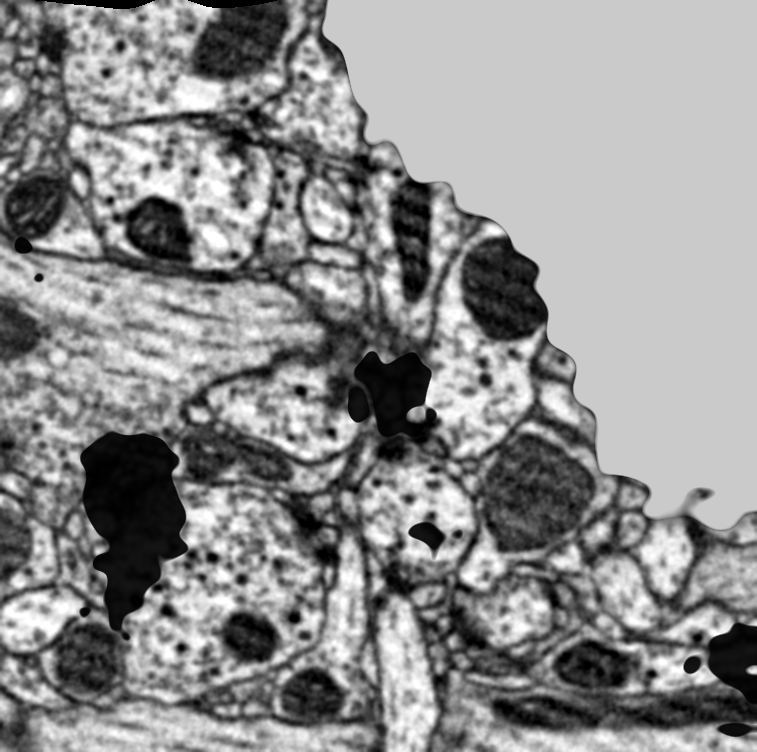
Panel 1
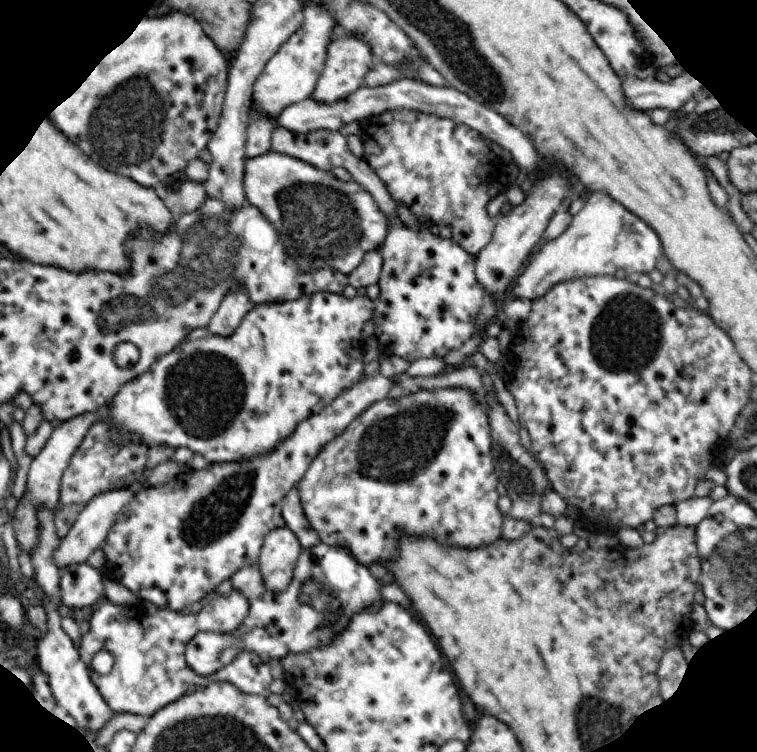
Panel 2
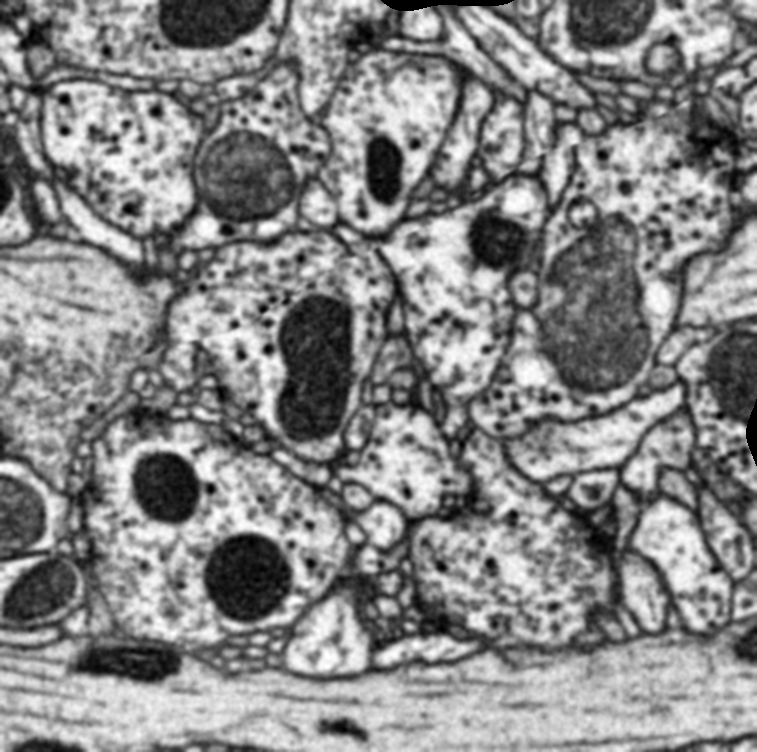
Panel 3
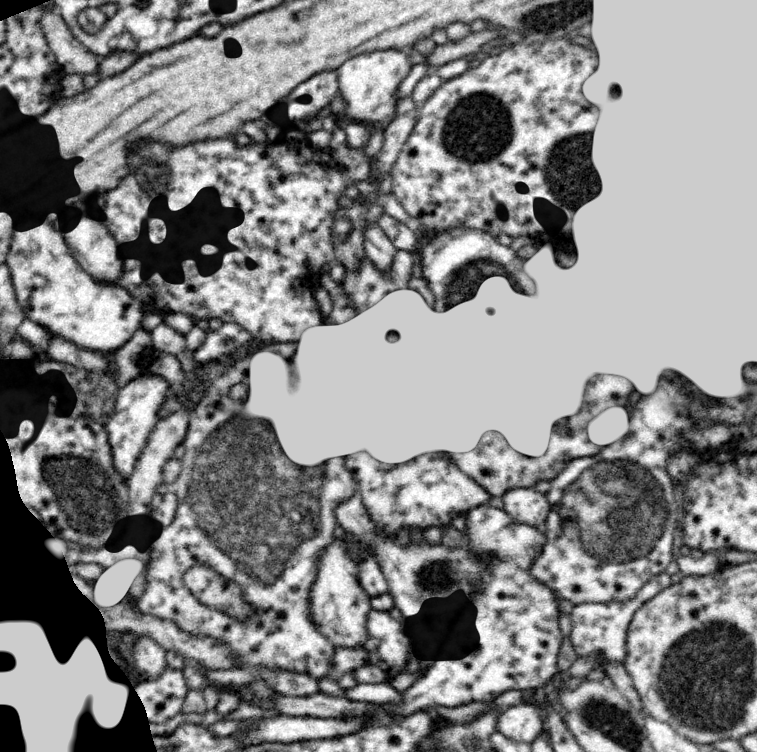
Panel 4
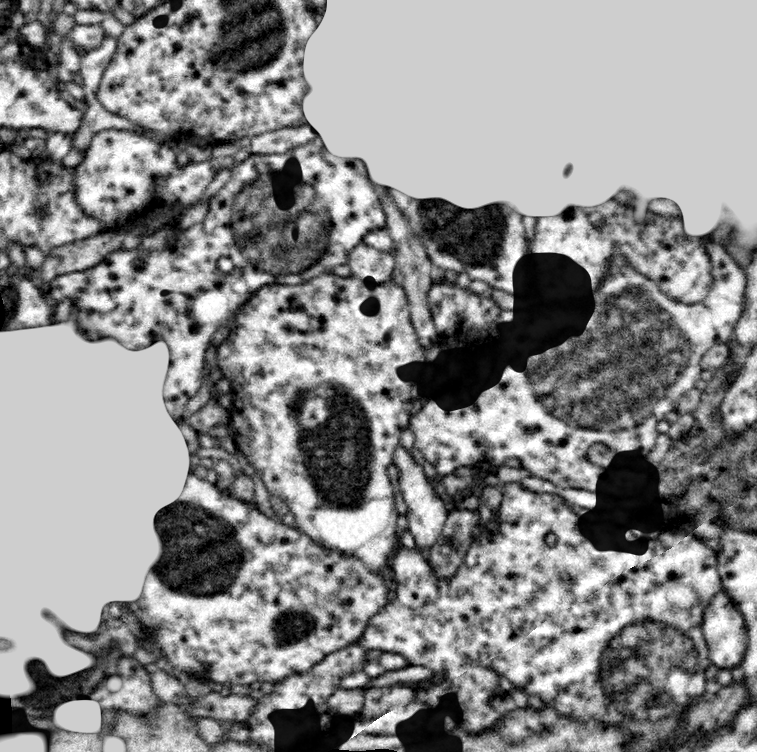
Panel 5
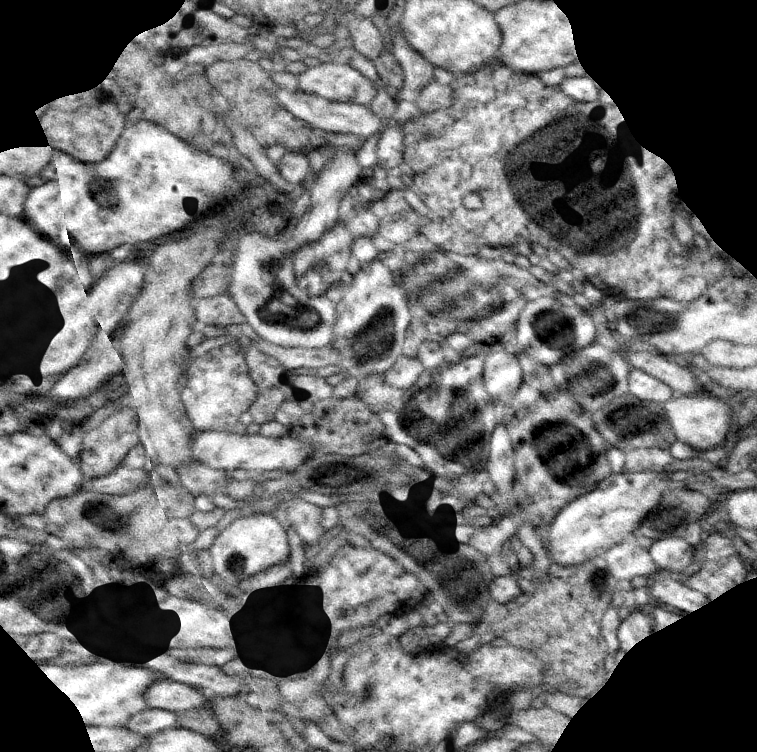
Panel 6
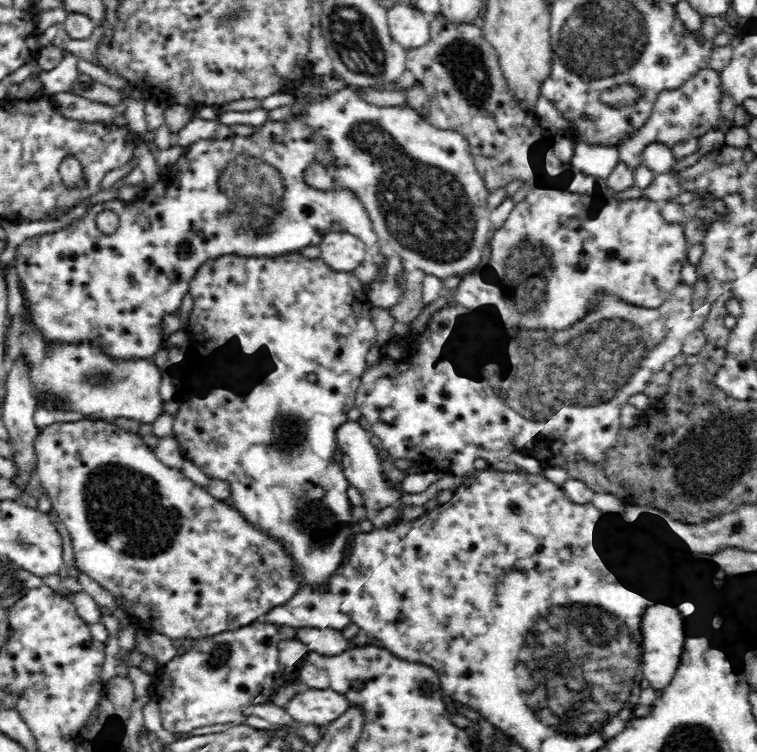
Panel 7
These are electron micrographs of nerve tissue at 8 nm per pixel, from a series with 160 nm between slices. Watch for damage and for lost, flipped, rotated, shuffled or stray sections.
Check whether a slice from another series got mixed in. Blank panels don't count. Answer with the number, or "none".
6

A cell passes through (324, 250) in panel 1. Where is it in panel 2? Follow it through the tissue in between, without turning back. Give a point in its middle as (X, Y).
(294, 519)

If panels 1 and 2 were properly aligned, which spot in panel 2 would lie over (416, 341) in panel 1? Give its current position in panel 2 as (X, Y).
(302, 424)

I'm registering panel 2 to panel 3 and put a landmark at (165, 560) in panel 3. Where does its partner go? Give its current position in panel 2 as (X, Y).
(670, 407)

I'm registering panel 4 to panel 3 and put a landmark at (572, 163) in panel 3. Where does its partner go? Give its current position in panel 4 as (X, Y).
(336, 635)

